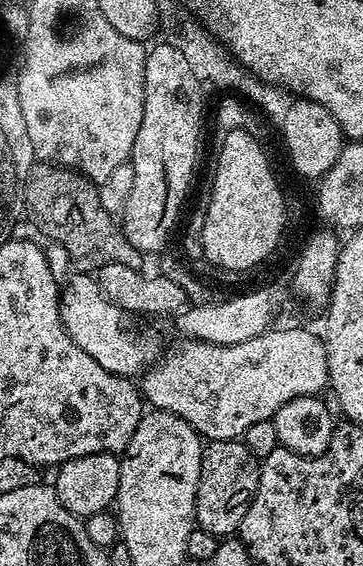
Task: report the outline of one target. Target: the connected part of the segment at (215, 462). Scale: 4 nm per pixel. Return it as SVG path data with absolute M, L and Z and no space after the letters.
M244 440L210 441L201 450L201 474L197 488L196 528L207 531L219 539L236 534L243 515L259 487L258 458L254 457Z

